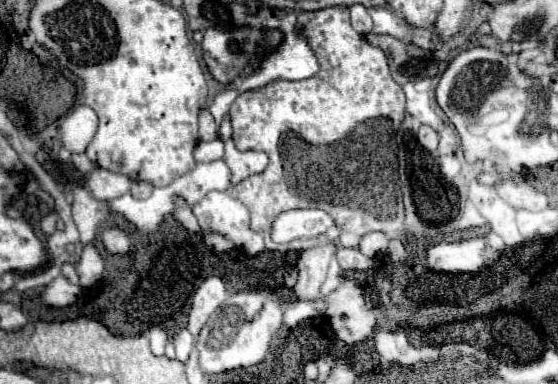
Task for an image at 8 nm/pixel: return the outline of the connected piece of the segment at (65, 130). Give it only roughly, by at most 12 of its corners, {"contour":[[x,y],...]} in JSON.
{"contour":[[80,104],[60,124],[60,146],[86,152],[98,128],[92,108]]}

